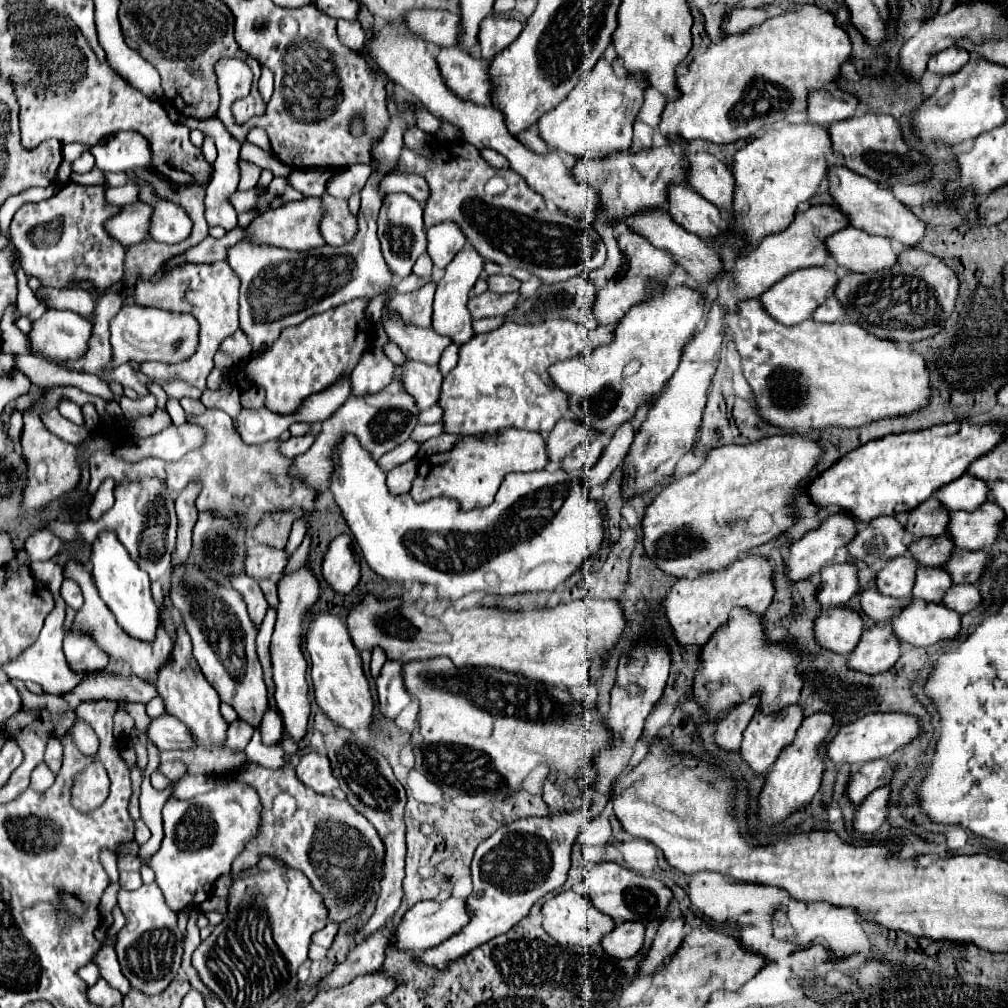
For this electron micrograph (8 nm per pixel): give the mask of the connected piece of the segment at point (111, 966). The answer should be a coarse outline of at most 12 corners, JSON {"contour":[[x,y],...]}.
{"contour":[[103,945],[95,955],[113,989],[121,995],[129,993],[131,985],[119,969],[113,947]]}

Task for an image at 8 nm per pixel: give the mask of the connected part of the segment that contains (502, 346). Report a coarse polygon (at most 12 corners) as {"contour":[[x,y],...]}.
{"contour":[[503,323],[461,345],[447,433],[549,433],[569,403],[549,365],[615,325]]}

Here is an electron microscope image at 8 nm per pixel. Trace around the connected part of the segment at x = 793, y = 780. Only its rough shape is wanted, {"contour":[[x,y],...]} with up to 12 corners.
{"contour":[[831,713],[805,717],[759,797],[767,825],[821,787]]}

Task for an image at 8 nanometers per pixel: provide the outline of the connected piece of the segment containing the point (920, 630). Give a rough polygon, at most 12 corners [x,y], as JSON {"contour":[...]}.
{"contour":[[913,599],[891,619],[903,643],[929,647],[955,639],[961,615]]}

